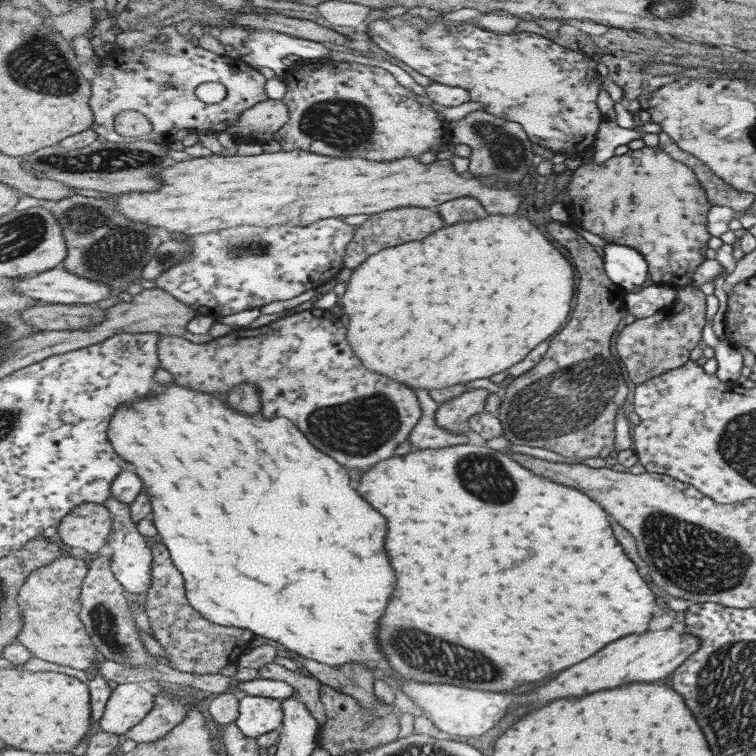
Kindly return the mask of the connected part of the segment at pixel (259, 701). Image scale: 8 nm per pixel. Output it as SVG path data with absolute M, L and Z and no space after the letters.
M245 696L240 701L240 716L235 722L251 739L280 730L284 720L282 701L264 696Z

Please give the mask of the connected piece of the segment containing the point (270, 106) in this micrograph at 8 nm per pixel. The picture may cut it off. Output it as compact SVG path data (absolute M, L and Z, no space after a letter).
M270 99L247 109L225 132L231 134L237 143L264 144L274 140L289 120L287 104Z

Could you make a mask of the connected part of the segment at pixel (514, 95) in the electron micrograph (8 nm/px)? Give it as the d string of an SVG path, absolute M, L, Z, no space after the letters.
M397 15L393 22L377 20L369 24L369 36L382 50L435 83L460 86L469 91L472 102L485 105L485 111L501 119L519 122L533 144L538 144L556 154L577 157L593 147L603 120L607 120L597 102L602 89L603 77L597 72L597 62L589 55L564 48L533 32L521 34L499 34L487 29L475 28L475 24L463 24L447 28L436 22L401 22L397 26Z

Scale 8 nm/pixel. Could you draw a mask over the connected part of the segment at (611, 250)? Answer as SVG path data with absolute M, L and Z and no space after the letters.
M606 242L603 251L606 273L626 292L639 291L639 286L647 282L650 268L639 251L615 242Z

